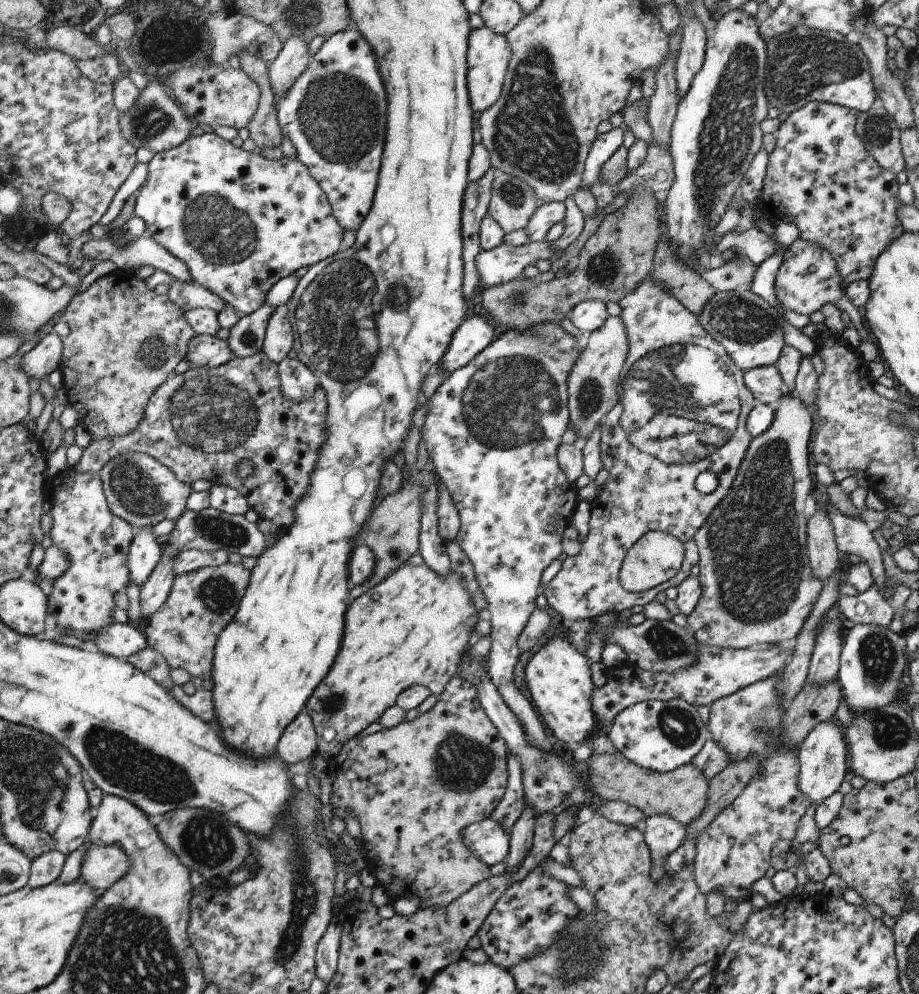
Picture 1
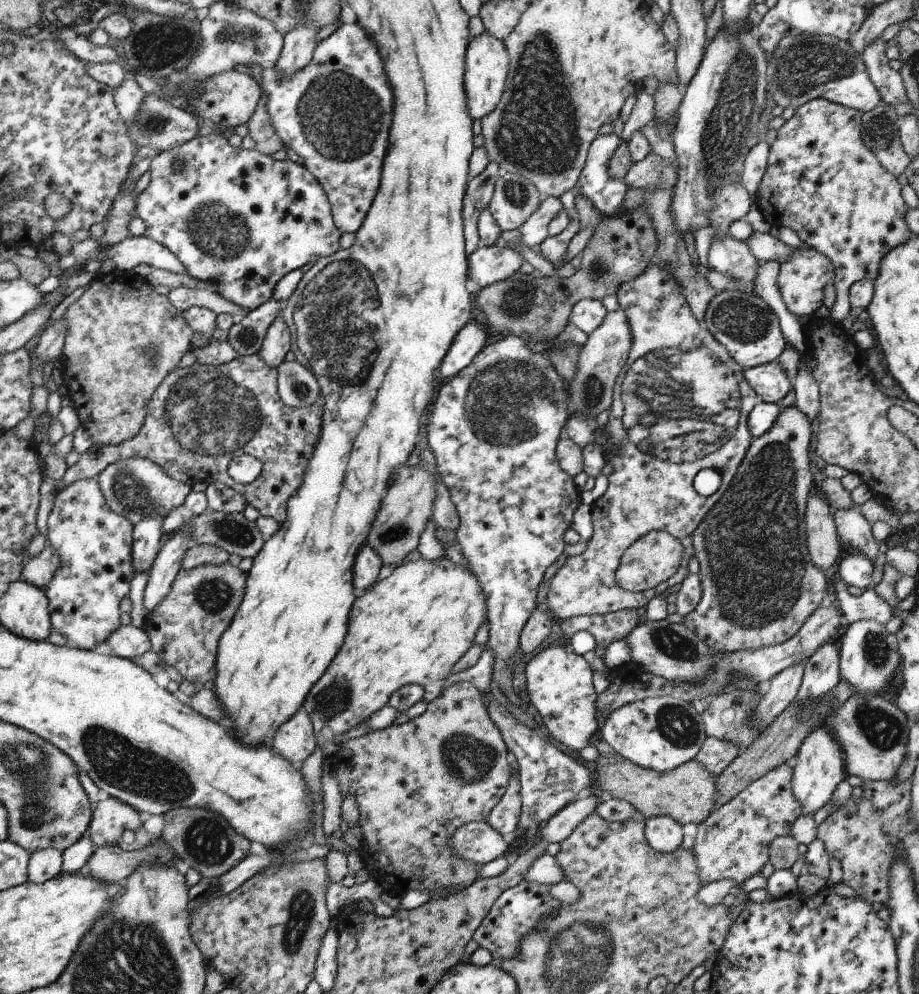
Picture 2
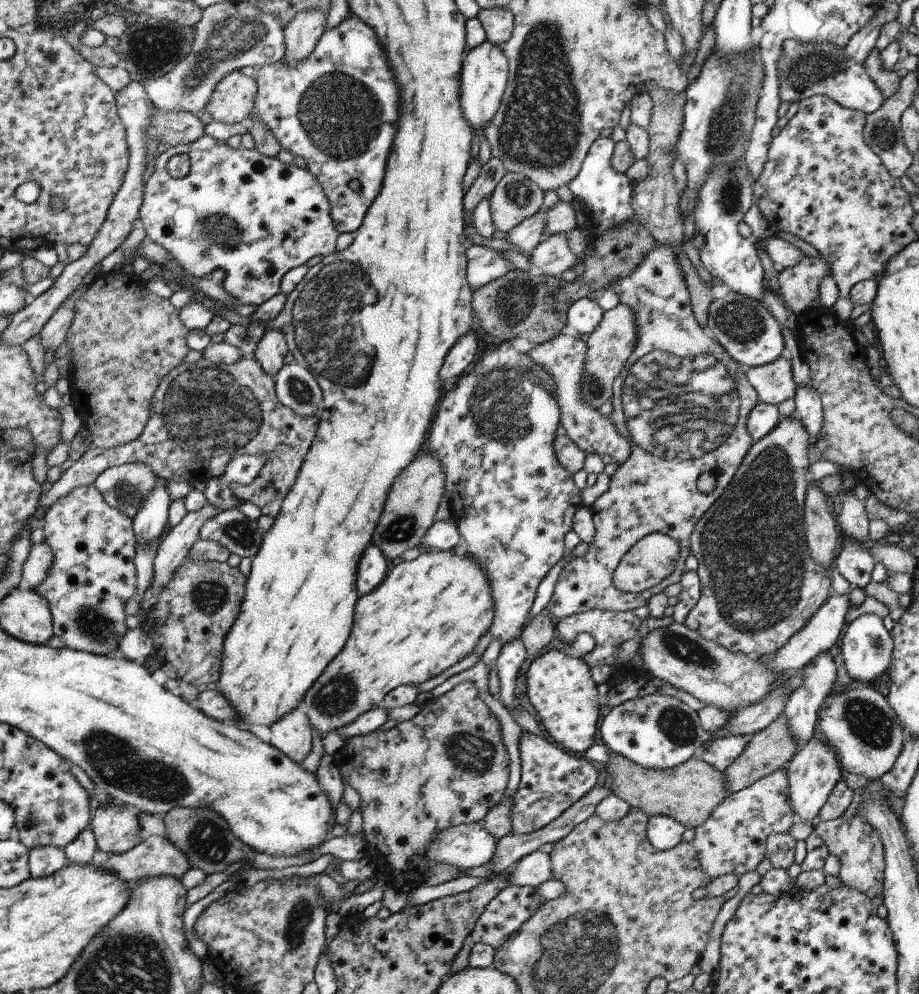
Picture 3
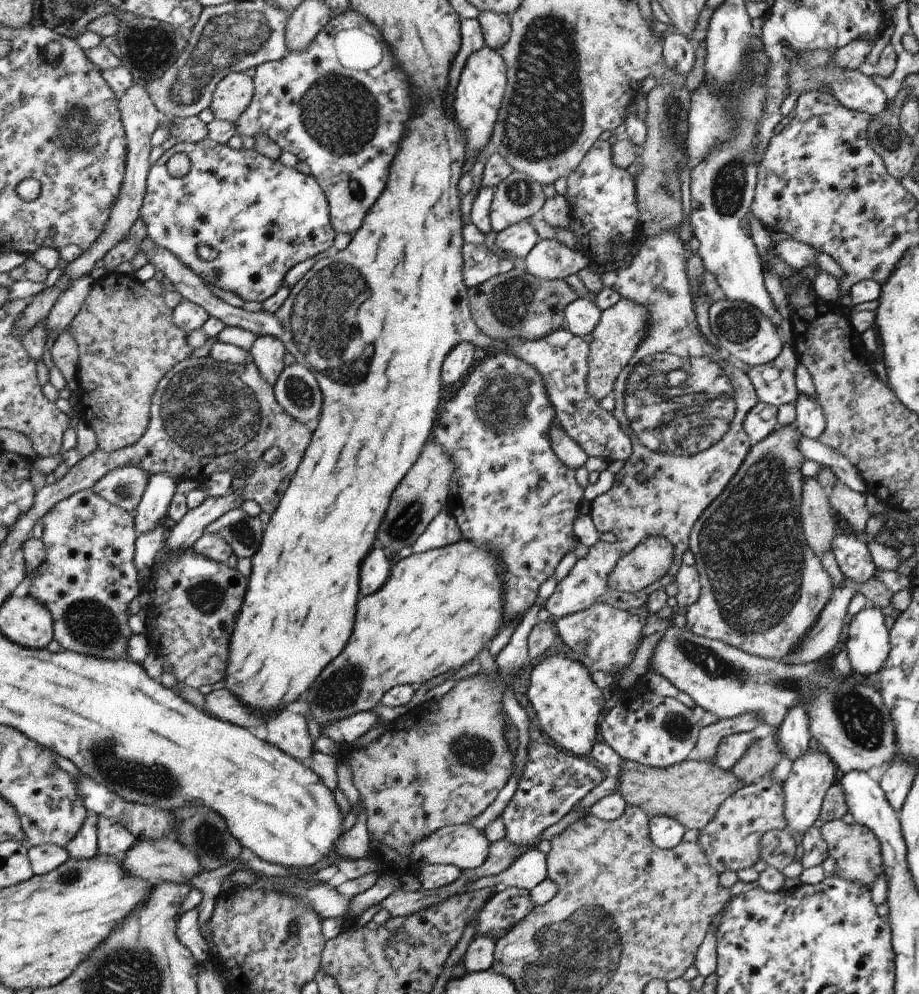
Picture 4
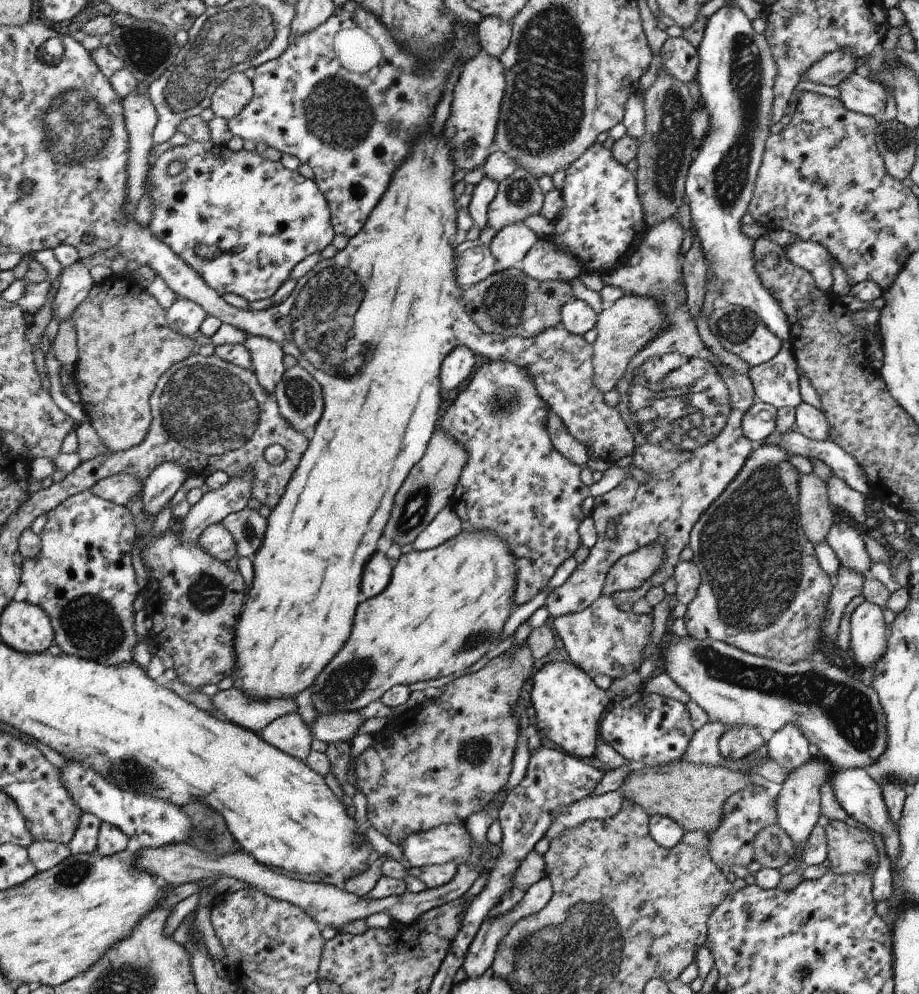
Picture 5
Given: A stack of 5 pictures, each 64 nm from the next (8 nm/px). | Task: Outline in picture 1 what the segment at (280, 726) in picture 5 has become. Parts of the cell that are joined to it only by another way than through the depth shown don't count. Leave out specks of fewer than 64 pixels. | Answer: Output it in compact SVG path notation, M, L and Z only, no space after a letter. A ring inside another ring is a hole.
M303 710L280 737L276 753L286 764L294 764L316 752L316 732L306 710Z

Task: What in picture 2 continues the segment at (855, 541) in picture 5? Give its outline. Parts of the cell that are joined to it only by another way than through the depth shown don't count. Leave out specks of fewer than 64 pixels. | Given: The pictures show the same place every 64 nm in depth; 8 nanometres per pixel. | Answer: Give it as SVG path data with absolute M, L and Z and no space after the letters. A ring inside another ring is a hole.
M844 553L838 564L838 574L842 582L850 587L858 587L863 591L871 586L874 563L862 553Z

